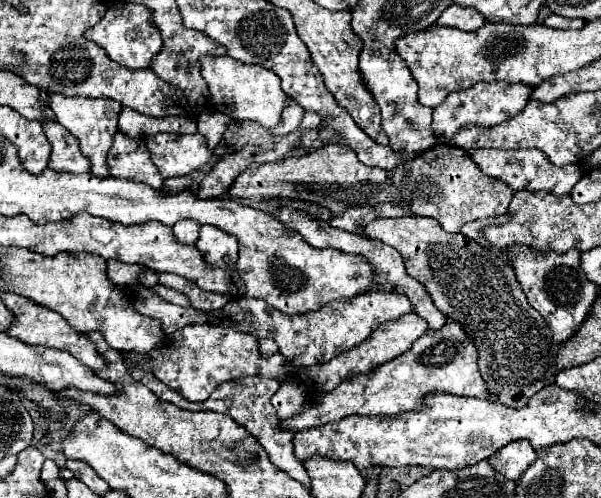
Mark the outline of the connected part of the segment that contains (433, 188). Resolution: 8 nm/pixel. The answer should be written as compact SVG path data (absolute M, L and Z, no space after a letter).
M435 144L417 158L395 166L393 170L367 168L359 162L357 154L347 146L321 146L305 156L291 156L279 162L253 164L241 172L233 186L235 198L301 198L327 208L331 214L341 214L349 206L377 206L385 202L405 204L413 216L435 218L447 232L459 232L463 224L503 216L513 198L513 190L499 178L481 174L467 150L451 144Z

